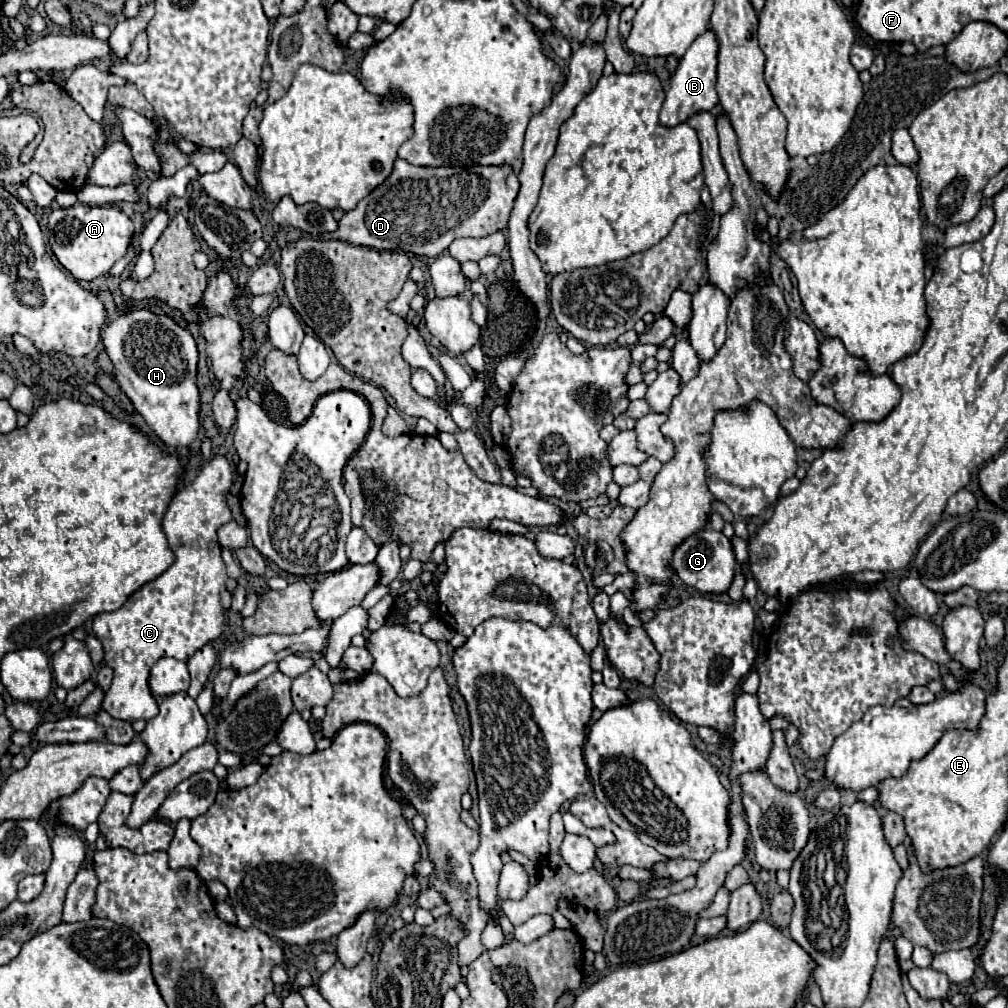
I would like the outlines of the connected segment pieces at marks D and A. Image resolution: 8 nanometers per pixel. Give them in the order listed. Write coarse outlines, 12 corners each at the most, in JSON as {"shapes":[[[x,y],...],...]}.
{"shapes":[[[399,158],[333,238],[435,258],[505,230],[507,164]],[[115,206],[49,216],[49,244],[81,282],[109,272],[133,240]]]}

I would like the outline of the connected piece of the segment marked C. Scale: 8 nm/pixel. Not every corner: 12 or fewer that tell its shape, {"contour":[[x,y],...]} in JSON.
{"contour":[[229,460],[181,486],[161,524],[175,562],[93,618],[115,672],[109,716],[157,716],[147,684],[221,636]]}

